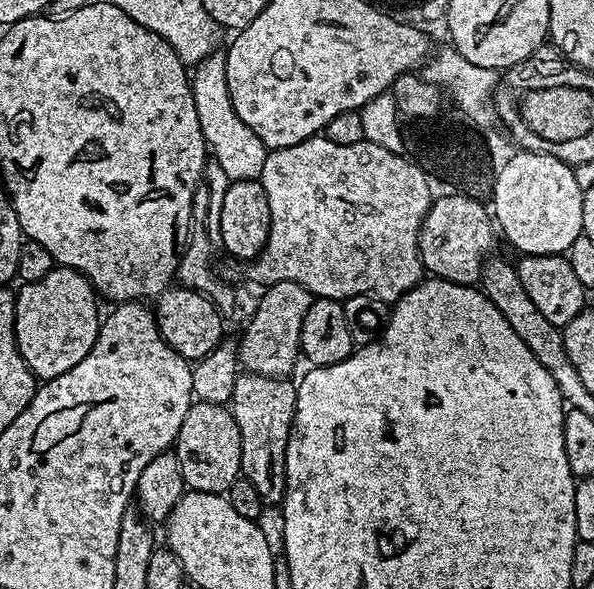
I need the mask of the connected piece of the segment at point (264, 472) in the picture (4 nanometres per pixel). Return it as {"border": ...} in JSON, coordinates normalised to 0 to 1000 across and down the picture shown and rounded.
{"border":[[[409,630],[391,655],[386,683],[387,701],[404,723],[406,806],[438,839],[443,857],[473,857],[481,839],[481,772],[488,725],[498,696],[497,647],[473,638],[439,638],[429,632]]]}

